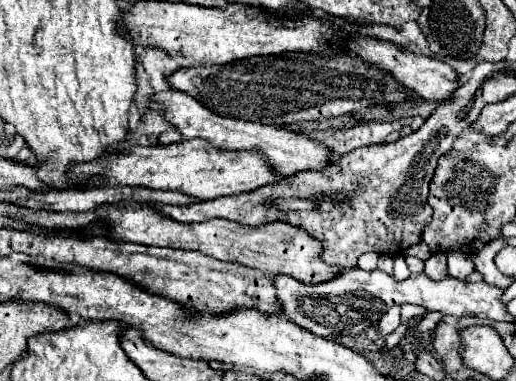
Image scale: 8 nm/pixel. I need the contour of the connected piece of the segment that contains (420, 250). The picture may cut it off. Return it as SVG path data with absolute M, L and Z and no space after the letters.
M420 242L419 244L407 249L407 251L403 251L403 254L405 256L406 254L407 256L415 256L425 261L432 255L432 252L425 242Z

